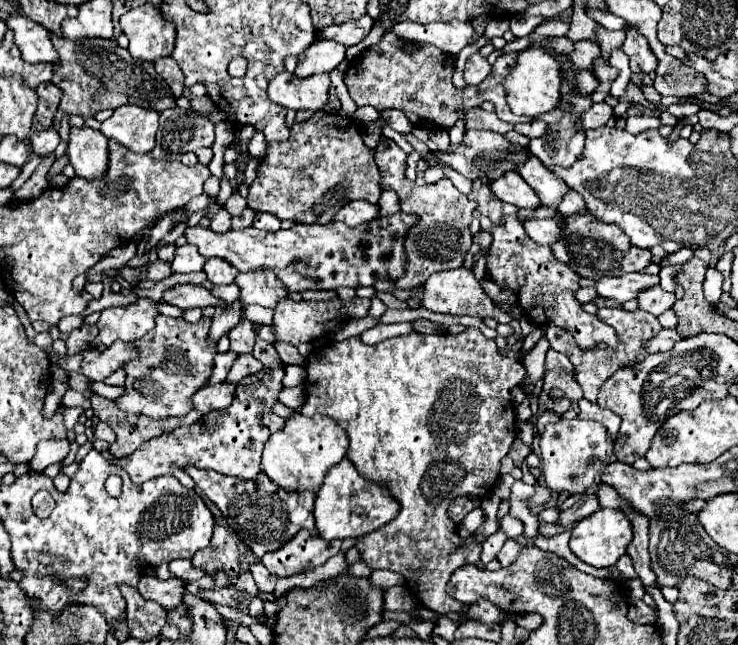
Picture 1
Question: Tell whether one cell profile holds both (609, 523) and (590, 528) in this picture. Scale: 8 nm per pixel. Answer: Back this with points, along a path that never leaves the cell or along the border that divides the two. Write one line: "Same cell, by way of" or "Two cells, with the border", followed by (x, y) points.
Same cell, by way of (602, 533)

